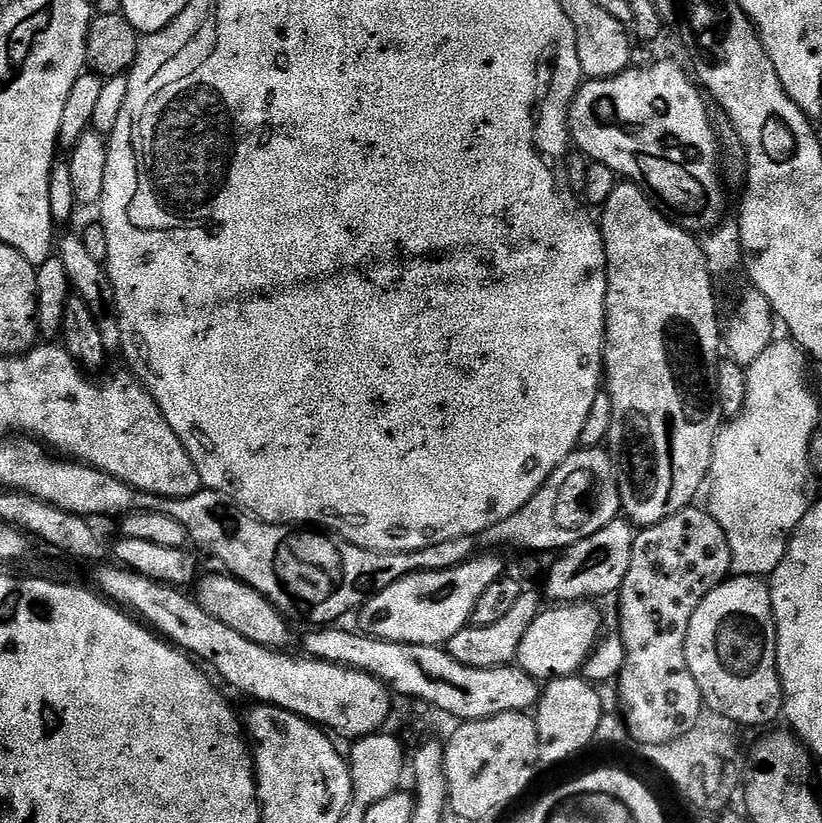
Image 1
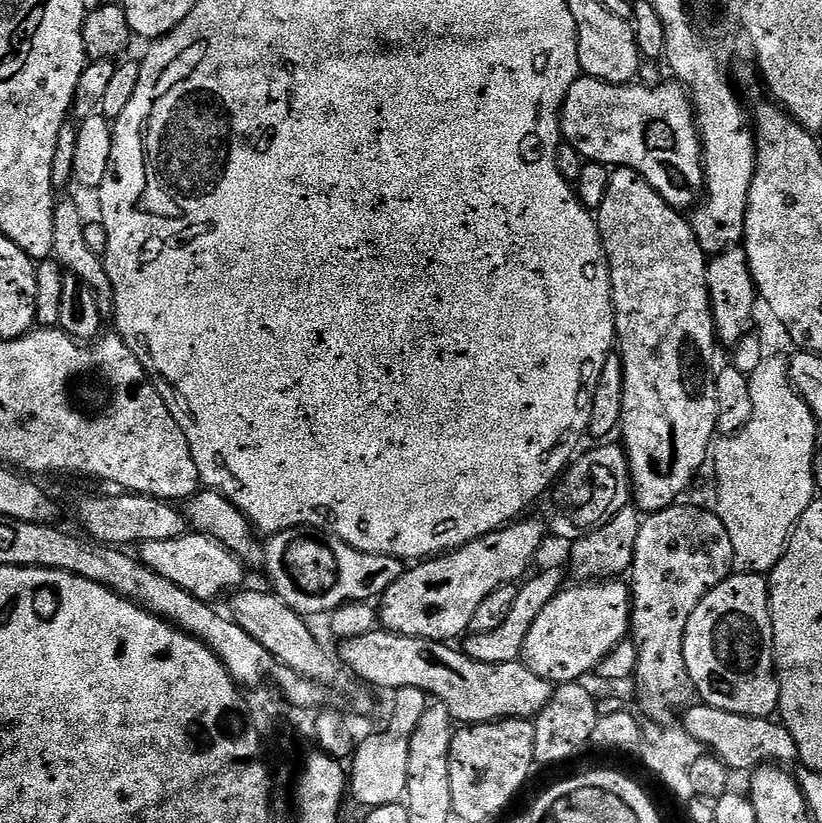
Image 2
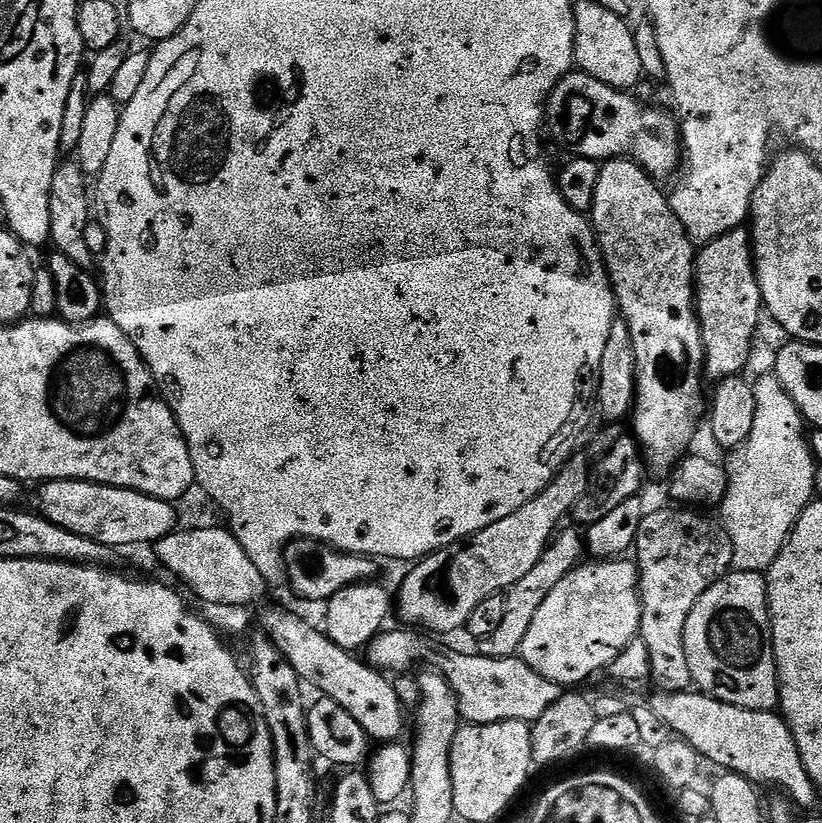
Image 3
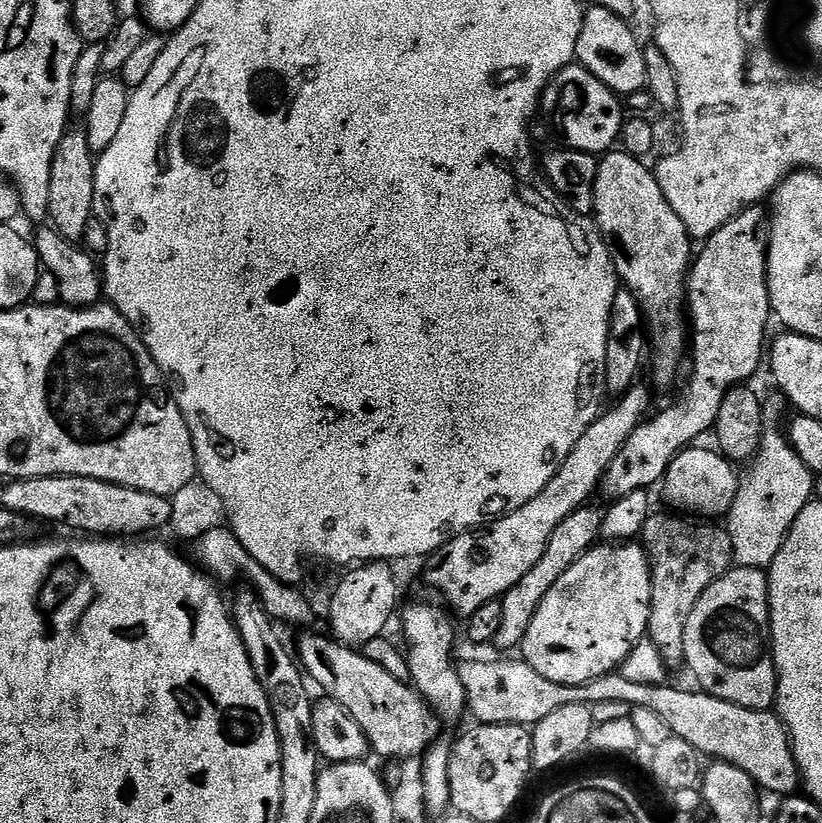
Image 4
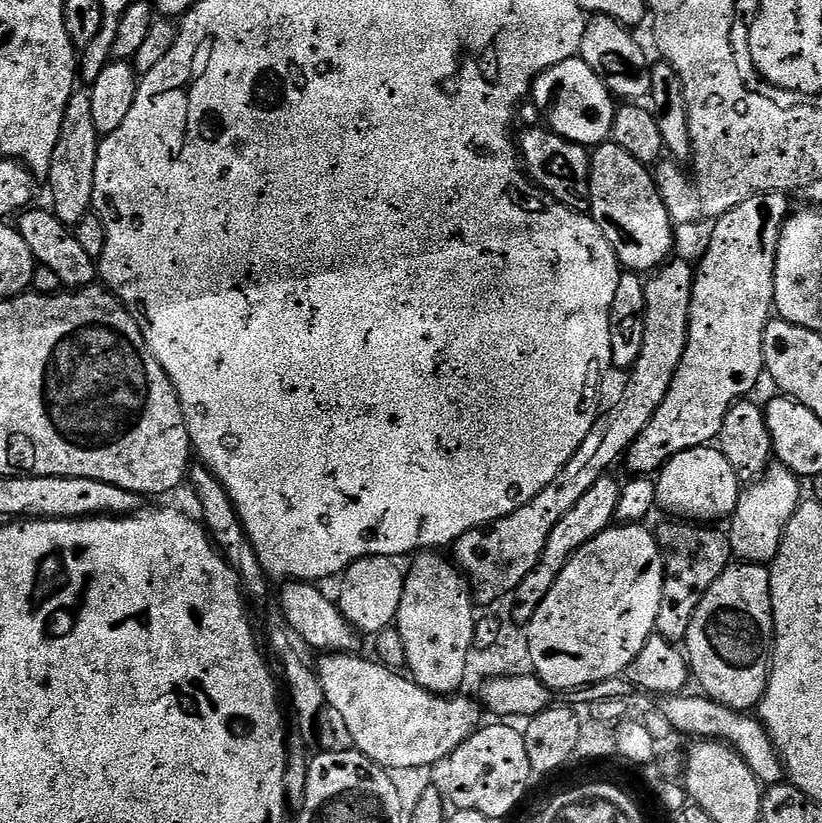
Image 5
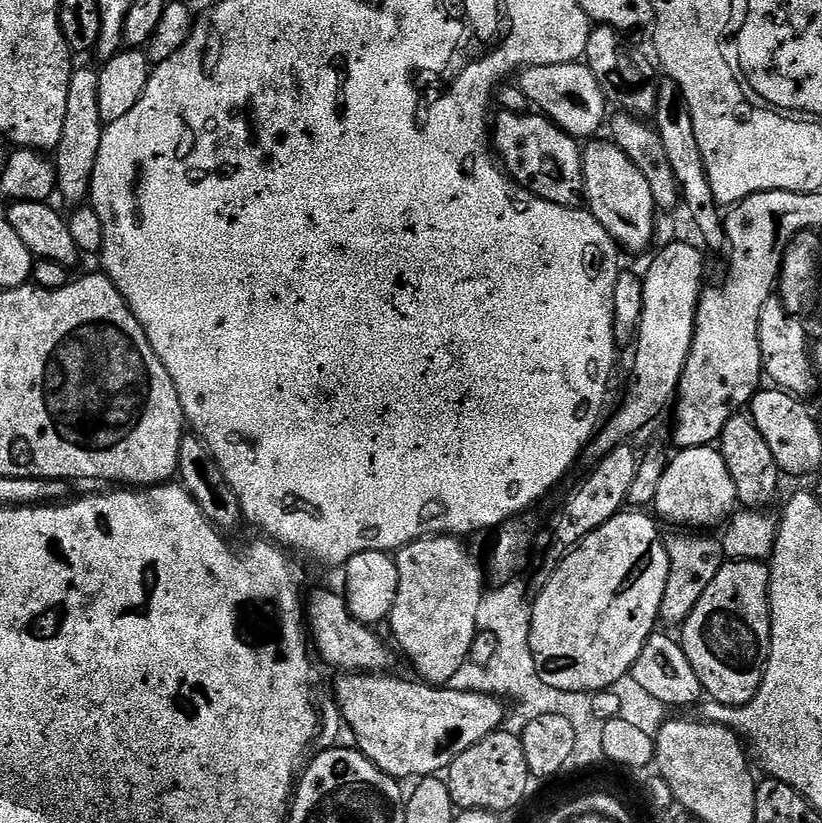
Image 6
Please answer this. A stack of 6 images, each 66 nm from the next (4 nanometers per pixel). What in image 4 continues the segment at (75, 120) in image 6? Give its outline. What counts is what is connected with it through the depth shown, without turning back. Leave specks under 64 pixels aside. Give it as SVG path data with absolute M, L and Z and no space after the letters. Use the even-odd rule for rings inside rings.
M72 126L65 131L58 150L54 150L54 162L50 166L50 206L48 220L51 227L58 229L62 238L83 241L86 226L94 218L94 178L97 157L90 150L83 127Z

